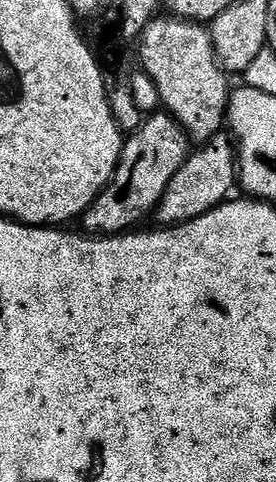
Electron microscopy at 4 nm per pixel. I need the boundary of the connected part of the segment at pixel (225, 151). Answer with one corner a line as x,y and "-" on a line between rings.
220,134
208,144
196,147
188,155
181,170
173,174
169,190
153,213
154,219
159,219
160,225
174,226
189,222
193,218
201,218
201,214
224,203
234,193
231,192
234,188
237,188
237,148
230,135

